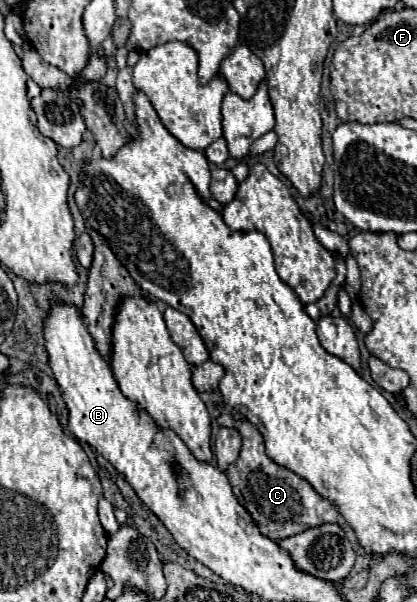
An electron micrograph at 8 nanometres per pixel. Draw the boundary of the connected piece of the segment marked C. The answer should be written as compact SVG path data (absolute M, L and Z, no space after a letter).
M230 414L220 416L218 424L234 426L242 434L240 456L234 464L228 466L226 474L236 498L240 500L240 504L244 504L244 508L248 508L248 512L252 512L252 518L256 520L256 524L260 524L260 530L268 538L280 540L304 532L312 526L340 520L340 514L336 512L336 506L332 502L324 500L304 478L296 476L294 472L278 466L274 460L268 458L264 438L256 426L252 426L248 420L232 418Z

